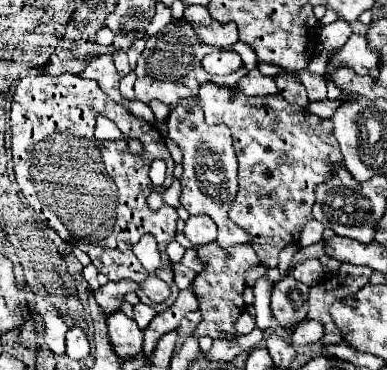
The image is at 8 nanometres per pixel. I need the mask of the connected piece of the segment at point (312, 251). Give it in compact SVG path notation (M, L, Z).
M319 241L319 243L315 243L315 245L309 245L309 247L303 247L301 251L297 251L297 253L295 253L295 257L297 257L297 259L293 259L291 267L293 267L299 259L305 259L305 257L315 257L315 259L319 259L319 257L323 257L323 255L325 255L323 241Z

